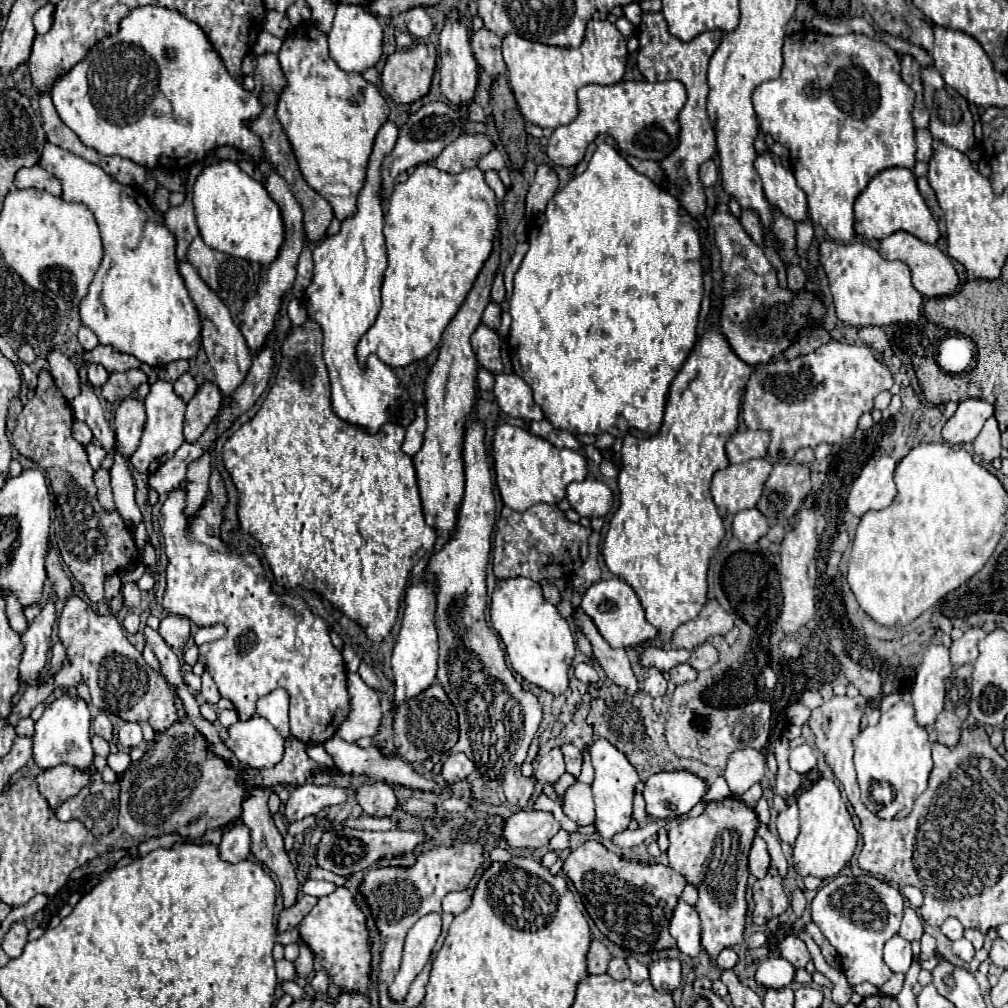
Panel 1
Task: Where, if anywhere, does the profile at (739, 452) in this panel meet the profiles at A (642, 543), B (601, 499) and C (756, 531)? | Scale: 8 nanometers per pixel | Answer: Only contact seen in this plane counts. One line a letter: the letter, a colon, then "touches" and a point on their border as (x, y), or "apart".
A: touches (725, 444)
B: apart
C: apart

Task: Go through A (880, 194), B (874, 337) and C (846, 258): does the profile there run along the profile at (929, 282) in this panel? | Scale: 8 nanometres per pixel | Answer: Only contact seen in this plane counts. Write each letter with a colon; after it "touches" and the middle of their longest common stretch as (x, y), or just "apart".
A: touches (911, 235)
B: apart
C: touches (909, 269)

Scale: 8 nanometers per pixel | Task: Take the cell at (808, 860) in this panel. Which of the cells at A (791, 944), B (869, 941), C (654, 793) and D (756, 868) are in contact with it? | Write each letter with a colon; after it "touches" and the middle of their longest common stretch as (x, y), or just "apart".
A: apart
B: touches (831, 876)
C: apart
D: apart

